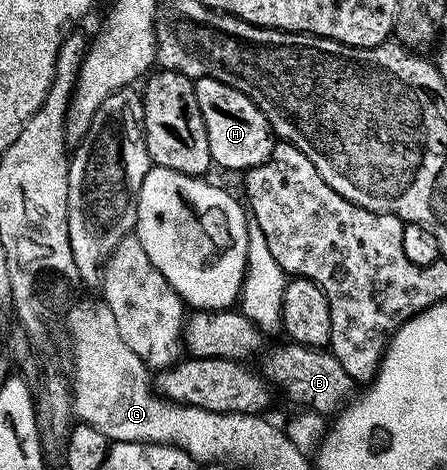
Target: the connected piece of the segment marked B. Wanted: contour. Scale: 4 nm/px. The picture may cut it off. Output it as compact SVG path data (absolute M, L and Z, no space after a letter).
M293 342L267 347L261 353L260 375L267 384L287 392L303 409L310 409L330 418L355 395L356 381L326 348L309 348Z

